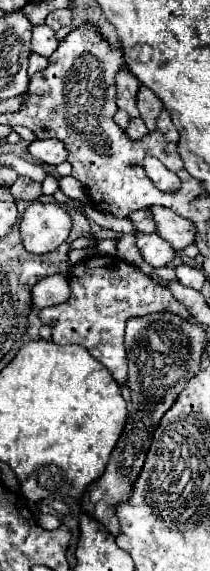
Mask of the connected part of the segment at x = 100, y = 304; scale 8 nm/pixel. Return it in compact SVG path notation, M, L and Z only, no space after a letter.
M89 256L69 270L71 296L59 306L51 306L39 312L43 324L51 326L51 340L55 344L79 344L89 350L93 358L109 368L113 378L125 386L127 384L127 358L125 358L125 322L129 318L139 318L157 312L171 312L183 320L191 320L189 310L175 300L175 296L151 282L137 266L125 262L119 256Z

